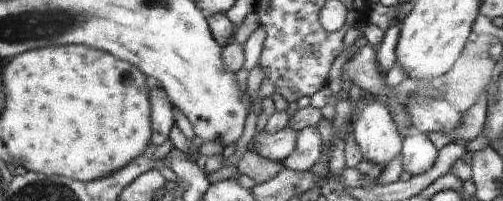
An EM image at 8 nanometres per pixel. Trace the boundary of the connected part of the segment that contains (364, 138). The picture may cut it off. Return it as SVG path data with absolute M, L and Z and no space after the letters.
M378 99L366 104L355 124L353 132L363 160L388 165L403 147L403 138L394 124L391 112Z

